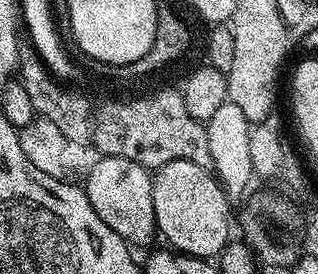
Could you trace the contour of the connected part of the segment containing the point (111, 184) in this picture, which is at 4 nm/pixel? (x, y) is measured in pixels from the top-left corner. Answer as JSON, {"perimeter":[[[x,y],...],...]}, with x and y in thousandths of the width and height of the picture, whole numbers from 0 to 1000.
{"perimeter":[[[311,573],[283,639],[264,661],[264,690],[302,788],[352,832],[412,901],[469,901],[491,869],[497,821],[484,799],[478,715],[472,712],[475,624],[399,577]]]}

